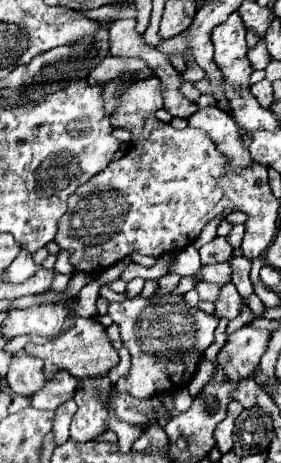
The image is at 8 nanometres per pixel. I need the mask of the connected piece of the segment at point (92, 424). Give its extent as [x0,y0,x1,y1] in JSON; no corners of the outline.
[70,379,110,441]

